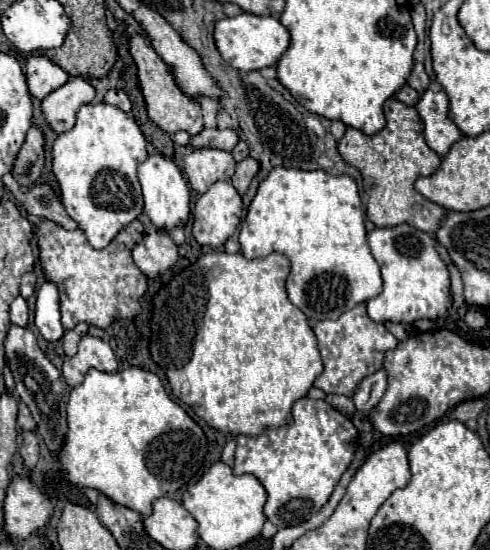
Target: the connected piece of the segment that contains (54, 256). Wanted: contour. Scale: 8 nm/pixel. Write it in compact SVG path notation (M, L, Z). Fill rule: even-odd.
M43 219L37 227L39 261L47 281L59 287L61 303L61 323L65 329L73 329L77 323L85 321L89 325L105 329L117 317L135 317L139 311L139 297L147 289L147 277L131 259L131 239L133 245L141 239L143 225L133 221L125 227L105 249L91 249L81 229L67 231L57 223Z

